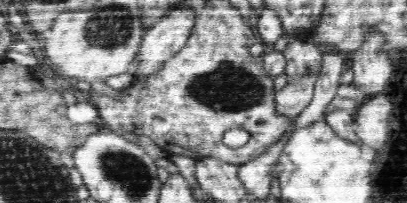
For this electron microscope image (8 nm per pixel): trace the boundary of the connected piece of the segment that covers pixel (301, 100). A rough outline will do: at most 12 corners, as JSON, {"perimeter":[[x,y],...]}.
{"perimeter":[[320,71],[288,80],[276,92],[290,120],[310,104]]}

